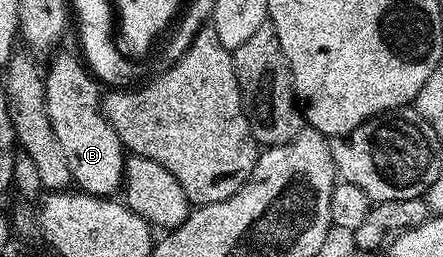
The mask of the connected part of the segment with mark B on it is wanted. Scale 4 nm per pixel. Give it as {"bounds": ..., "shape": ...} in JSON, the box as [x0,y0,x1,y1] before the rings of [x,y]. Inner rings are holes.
{"bounds":[45,51,124,196],"shape":[[[62,51],[50,60],[51,68],[45,71],[47,112],[53,133],[57,133],[61,153],[65,153],[65,161],[69,161],[74,186],[84,195],[114,196],[123,185],[124,145],[103,115],[100,84],[78,54]]]}

